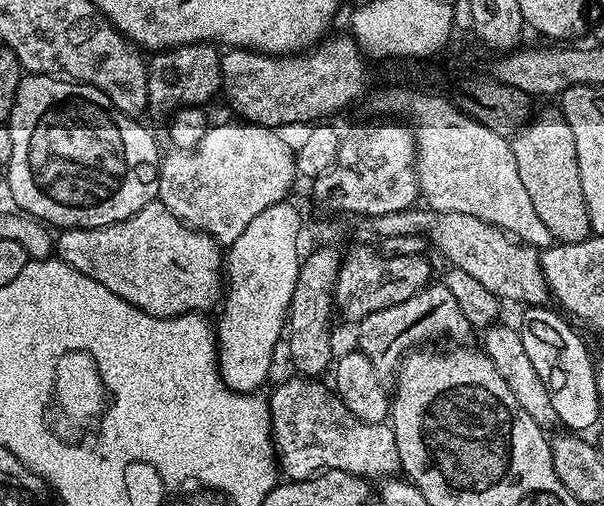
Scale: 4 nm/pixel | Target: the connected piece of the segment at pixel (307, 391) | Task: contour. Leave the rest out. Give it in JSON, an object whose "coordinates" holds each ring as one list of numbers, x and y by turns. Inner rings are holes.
{"coordinates":[[294,377,279,383,275,392,269,395,271,408,271,441,275,445,277,466,288,480,309,479,318,475,320,471,344,471,350,475,357,475,364,481,371,479,382,480,388,474,387,455,397,456,397,441,395,431,390,422,366,423,358,419,339,400,334,390,329,389,323,381,314,378]]}

